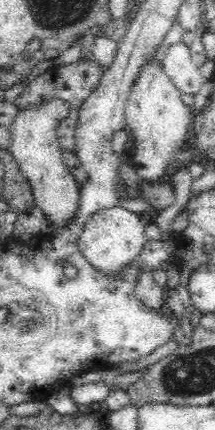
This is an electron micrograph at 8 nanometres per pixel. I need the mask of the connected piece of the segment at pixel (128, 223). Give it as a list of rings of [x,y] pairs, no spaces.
[[[115,206],[109,210],[101,210],[93,218],[89,218],[78,240],[78,247],[95,271],[99,271],[105,277],[116,279],[122,275],[123,269],[137,259],[145,246],[147,240],[143,235],[143,230],[145,230],[145,225],[137,213]]]

